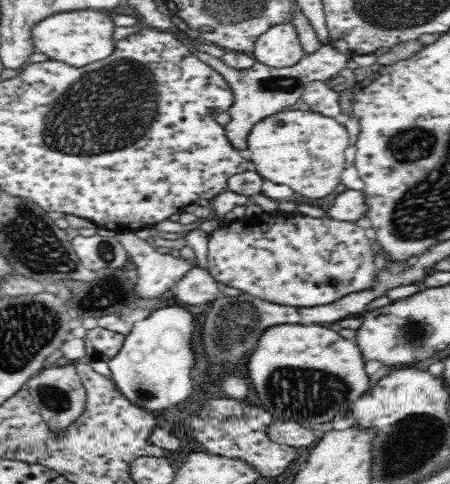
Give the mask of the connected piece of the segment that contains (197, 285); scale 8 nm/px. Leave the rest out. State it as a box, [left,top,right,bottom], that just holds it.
[173,266,220,305]

